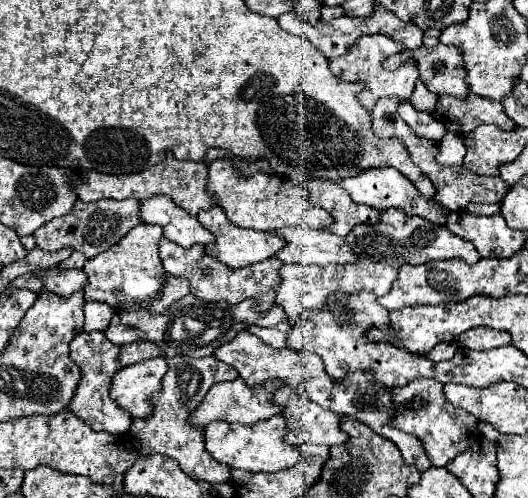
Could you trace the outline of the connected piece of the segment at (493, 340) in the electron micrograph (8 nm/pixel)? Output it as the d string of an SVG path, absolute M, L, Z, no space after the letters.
M473 327L465 333L461 333L457 343L461 347L473 349L473 351L485 351L485 349L491 349L491 347L509 345L511 335L507 331L495 331L495 329L489 329L489 327Z

